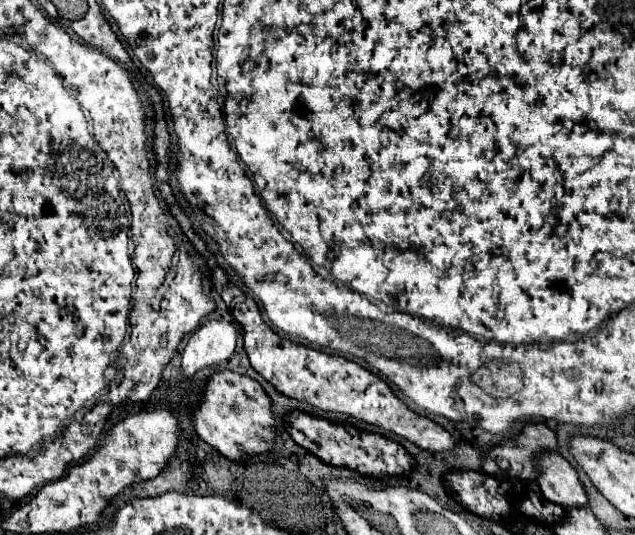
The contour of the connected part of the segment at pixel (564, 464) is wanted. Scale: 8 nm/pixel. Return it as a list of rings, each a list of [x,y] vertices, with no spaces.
[[[544,453],[540,467],[538,485],[548,501],[562,507],[588,507],[586,489],[576,469],[560,453]]]

